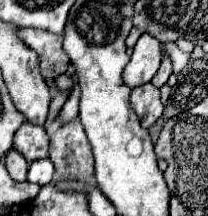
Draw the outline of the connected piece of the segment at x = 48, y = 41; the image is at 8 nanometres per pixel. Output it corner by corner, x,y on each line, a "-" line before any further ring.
17,29
19,39
31,47
37,55
39,55
39,69
43,79
55,79
57,75
65,73
69,67
69,57
65,55
61,43
63,43
63,35
45,31
45,29

